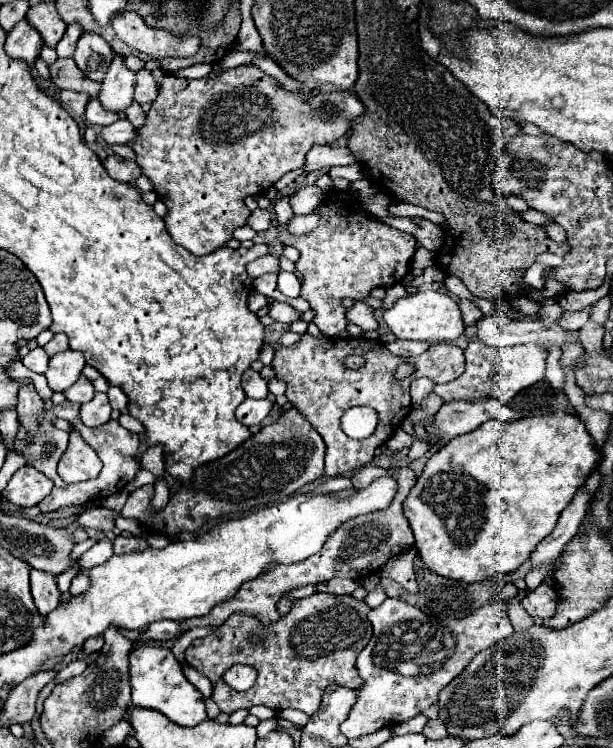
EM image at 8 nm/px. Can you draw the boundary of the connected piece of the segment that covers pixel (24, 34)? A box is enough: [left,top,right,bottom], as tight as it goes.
[6,20,44,68]

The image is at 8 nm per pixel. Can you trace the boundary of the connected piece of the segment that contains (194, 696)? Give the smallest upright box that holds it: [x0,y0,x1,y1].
[130,646,206,728]

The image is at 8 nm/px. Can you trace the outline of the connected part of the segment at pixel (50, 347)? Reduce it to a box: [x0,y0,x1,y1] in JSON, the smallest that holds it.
[44,334,70,358]

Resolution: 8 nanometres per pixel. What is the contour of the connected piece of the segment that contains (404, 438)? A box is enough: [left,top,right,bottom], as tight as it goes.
[386,430,412,451]

